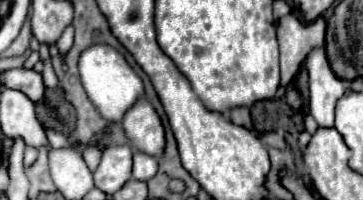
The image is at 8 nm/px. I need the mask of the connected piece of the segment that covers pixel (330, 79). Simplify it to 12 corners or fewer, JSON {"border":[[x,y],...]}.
{"border":[[325,47],[305,61],[309,113],[319,127],[335,121],[335,103],[345,93],[327,61]]}

